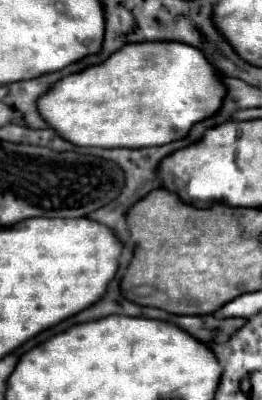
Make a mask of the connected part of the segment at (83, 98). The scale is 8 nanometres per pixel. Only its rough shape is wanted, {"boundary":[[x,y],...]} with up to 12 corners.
{"boundary":[[132,43],[38,101],[80,147],[184,139],[226,97],[206,53]]}

